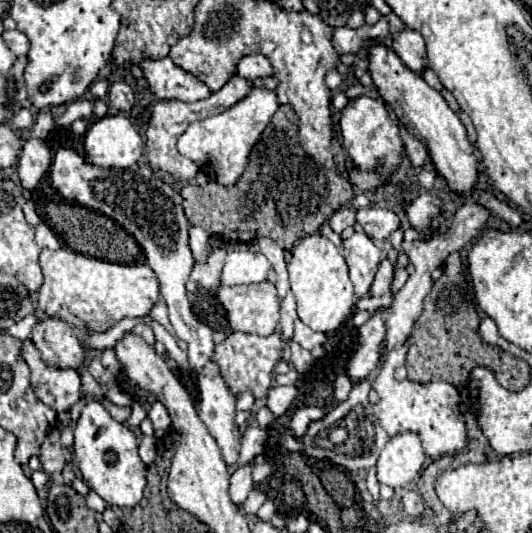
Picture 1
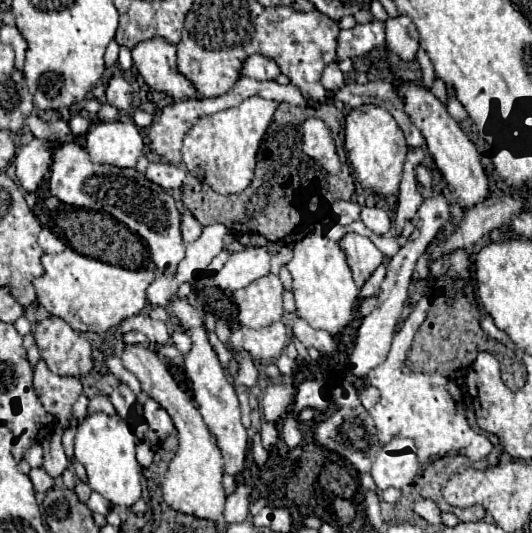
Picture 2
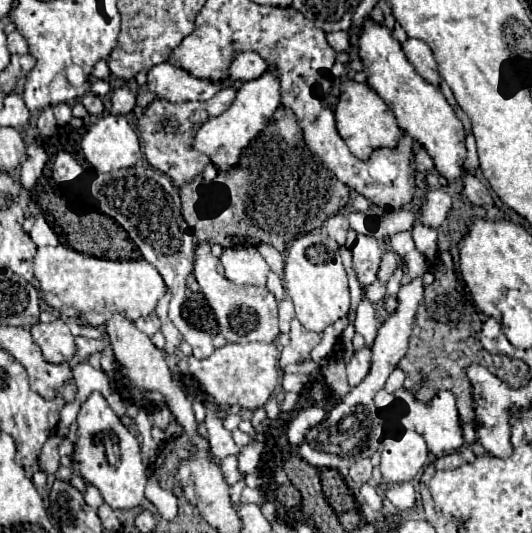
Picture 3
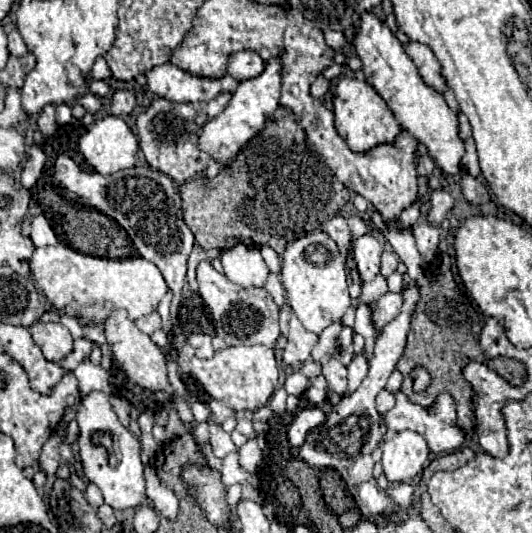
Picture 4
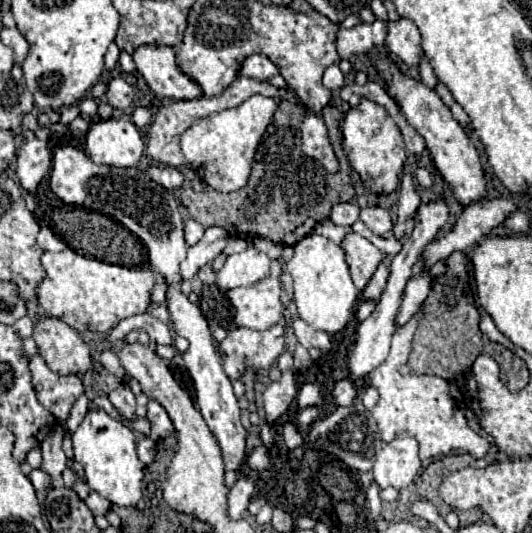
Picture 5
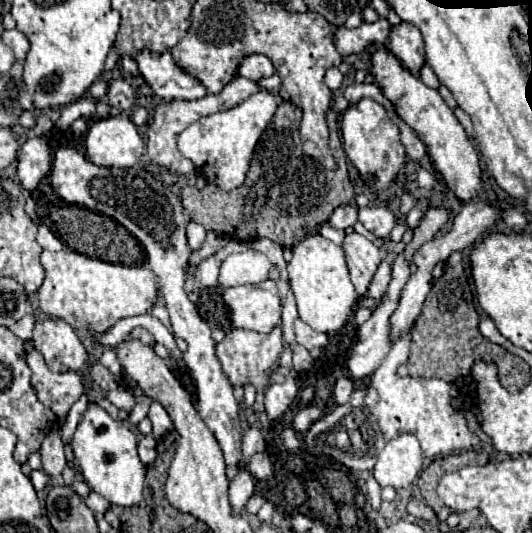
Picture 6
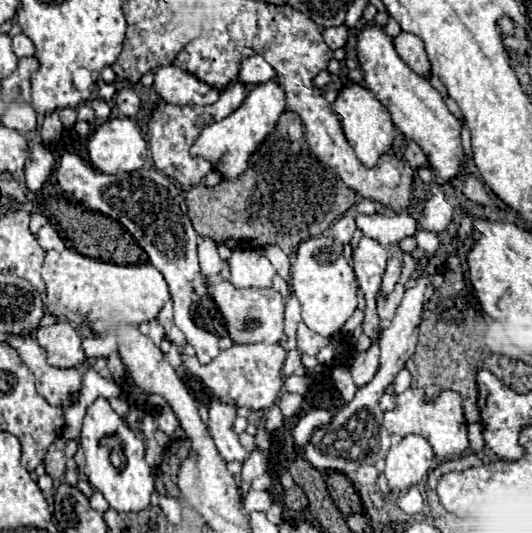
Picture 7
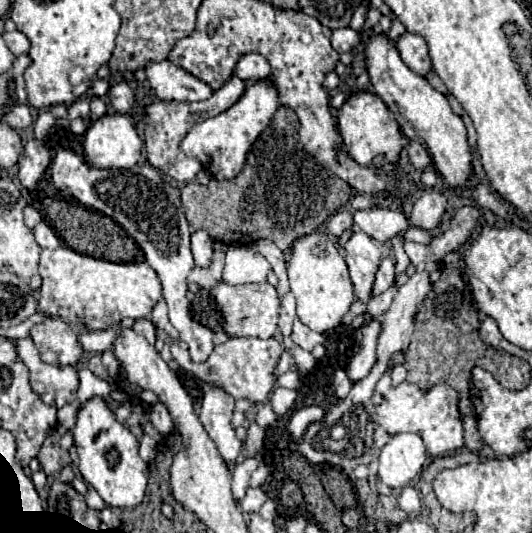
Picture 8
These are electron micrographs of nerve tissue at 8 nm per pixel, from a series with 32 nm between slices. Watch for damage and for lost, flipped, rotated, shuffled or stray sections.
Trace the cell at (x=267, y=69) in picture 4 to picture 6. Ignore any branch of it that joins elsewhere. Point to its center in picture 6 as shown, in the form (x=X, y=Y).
(x=221, y=146)

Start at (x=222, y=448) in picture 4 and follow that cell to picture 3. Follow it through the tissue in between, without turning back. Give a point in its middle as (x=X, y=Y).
(x=221, y=441)

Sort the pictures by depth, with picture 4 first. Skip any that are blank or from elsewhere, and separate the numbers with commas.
4, 3, 7, 8, 1, 6, 5, 2

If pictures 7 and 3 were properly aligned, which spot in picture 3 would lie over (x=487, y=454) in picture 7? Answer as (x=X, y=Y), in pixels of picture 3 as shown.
(x=481, y=450)

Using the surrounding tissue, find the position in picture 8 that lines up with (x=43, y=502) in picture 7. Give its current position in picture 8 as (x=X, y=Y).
(x=37, y=498)

